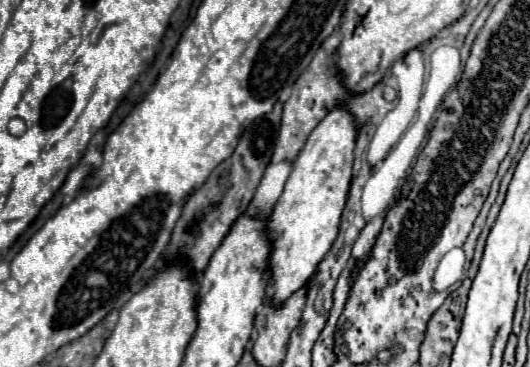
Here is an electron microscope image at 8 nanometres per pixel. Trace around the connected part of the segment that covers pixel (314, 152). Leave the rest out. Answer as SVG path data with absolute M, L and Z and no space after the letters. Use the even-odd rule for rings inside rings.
M335 107L313 129L305 147L297 155L293 173L289 175L283 195L275 203L269 217L269 239L273 243L269 265L275 287L273 299L277 305L311 279L317 263L327 255L333 241L337 239L341 213L347 203L353 175L355 141L355 117L347 109Z

